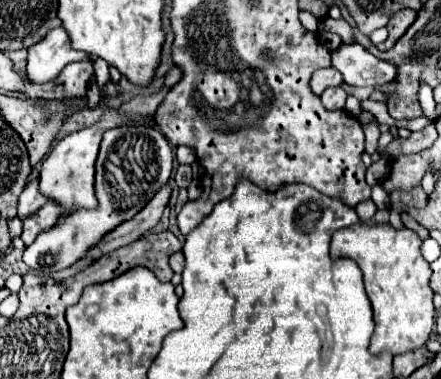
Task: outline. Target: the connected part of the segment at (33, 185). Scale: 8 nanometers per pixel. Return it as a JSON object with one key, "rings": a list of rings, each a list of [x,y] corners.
{"rings":[[[32,179],[26,189],[22,191],[20,195],[20,201],[18,201],[18,215],[20,219],[26,219],[28,215],[32,215],[34,211],[38,211],[48,199],[44,199],[44,195],[40,195],[40,189],[38,189],[38,179]]]}

